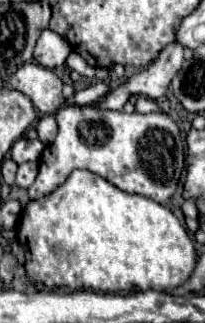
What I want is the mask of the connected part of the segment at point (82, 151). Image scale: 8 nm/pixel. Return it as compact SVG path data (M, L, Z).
M67 105L61 107L55 115L59 133L55 141L43 151L39 159L39 175L35 183L27 189L31 199L43 199L51 191L55 191L63 181L71 175L73 169L89 169L91 173L107 179L111 185L119 187L125 193L137 193L149 197L157 203L165 203L177 189L177 179L183 171L185 157L183 157L183 141L179 135L177 123L167 113L123 113L123 111L101 111L95 107L79 107Z

